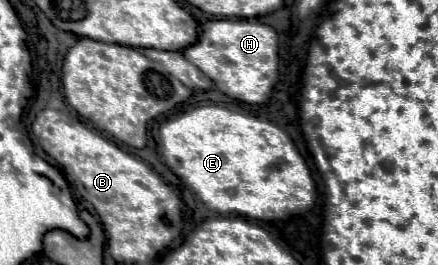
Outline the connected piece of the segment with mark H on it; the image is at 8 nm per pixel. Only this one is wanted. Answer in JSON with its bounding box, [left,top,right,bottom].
[183,18,279,104]

